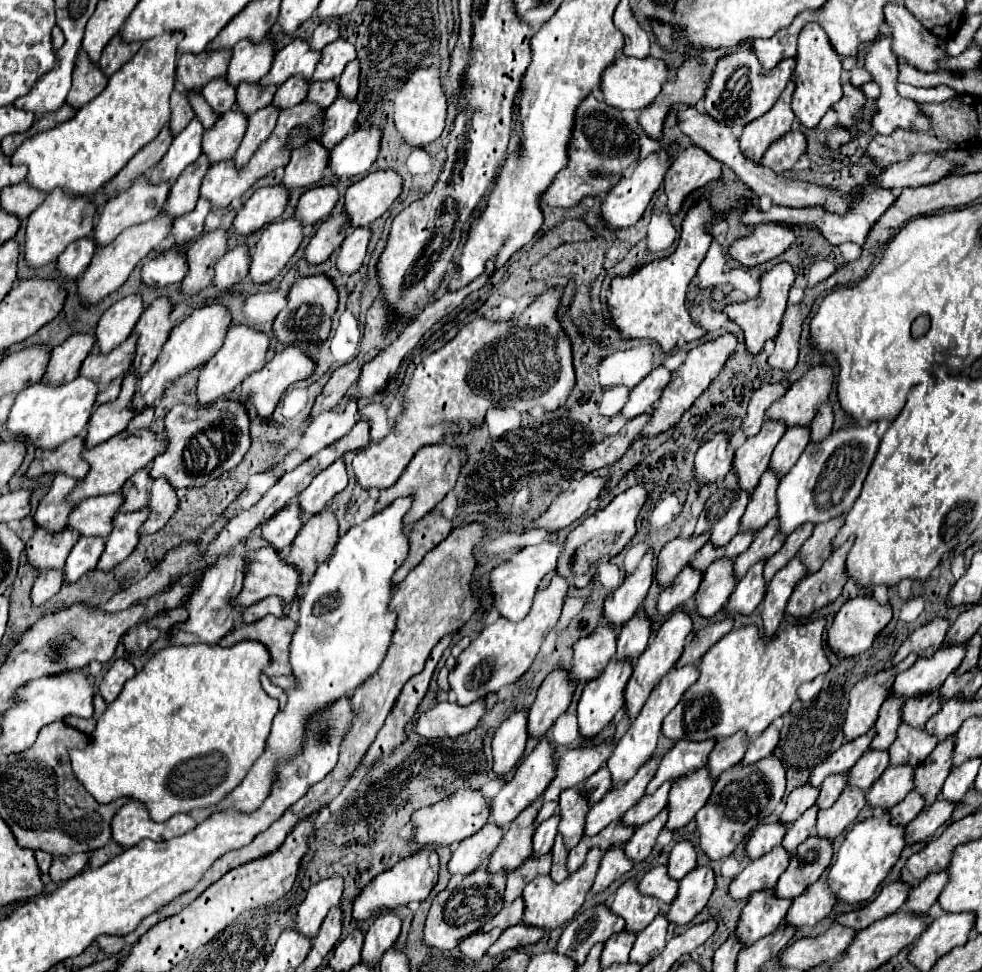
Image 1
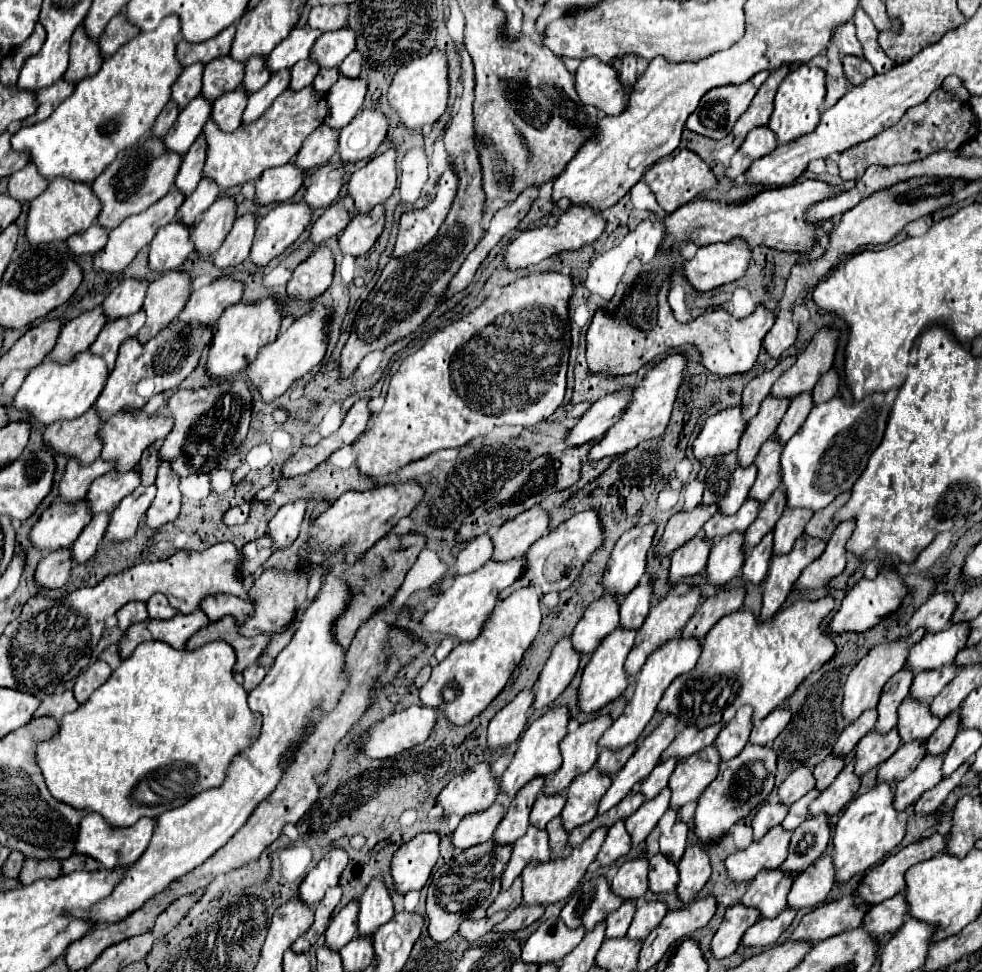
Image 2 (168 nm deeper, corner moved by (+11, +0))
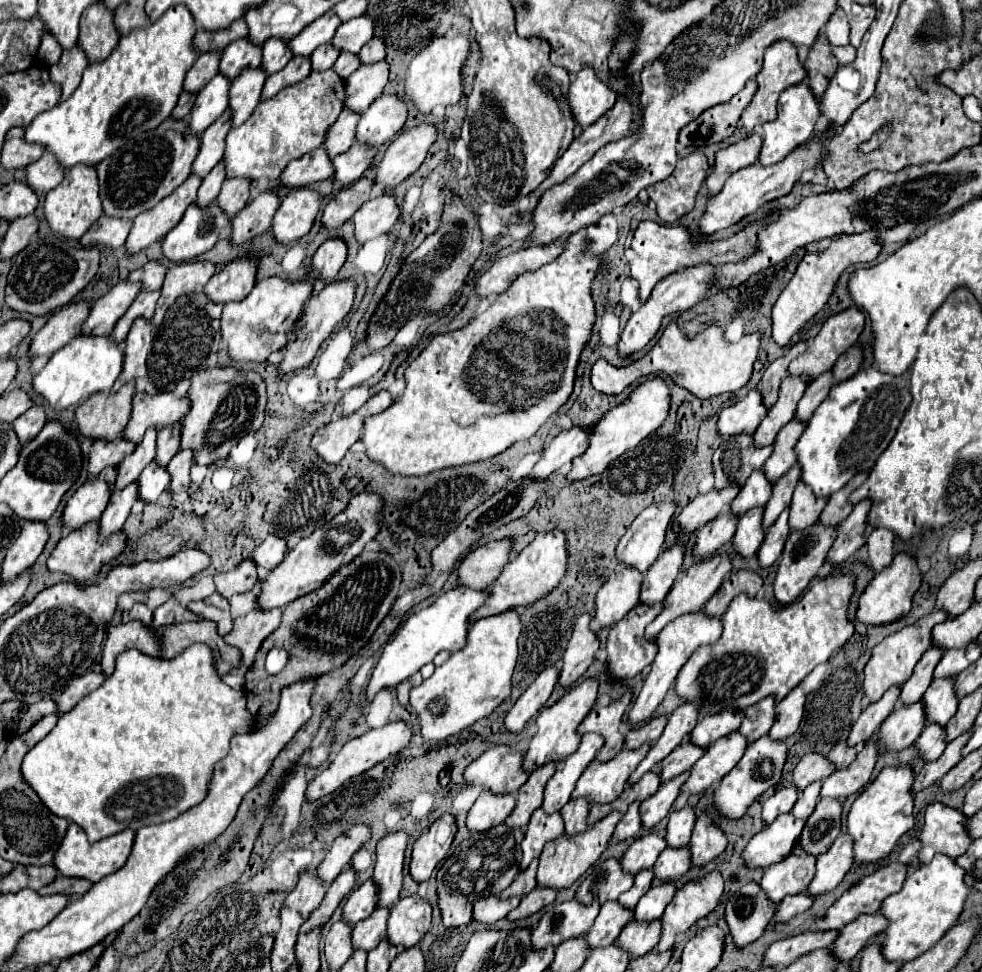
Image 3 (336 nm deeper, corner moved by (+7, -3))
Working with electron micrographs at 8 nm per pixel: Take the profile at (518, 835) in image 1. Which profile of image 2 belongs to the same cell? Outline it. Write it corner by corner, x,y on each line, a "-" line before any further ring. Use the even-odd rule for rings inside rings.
533,778
533,782
525,784
525,788
517,792
505,818
499,822
495,830
495,836
493,836
495,844
513,844
517,838
521,838
527,832
531,806
537,800
543,784
545,784
545,778

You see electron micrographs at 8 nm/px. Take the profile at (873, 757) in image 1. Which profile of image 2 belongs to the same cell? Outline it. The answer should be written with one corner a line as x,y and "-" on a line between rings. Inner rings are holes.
891,728
887,734
871,730
861,738
855,748
855,774
863,776
871,768
883,764
895,750
901,746
901,738
897,728

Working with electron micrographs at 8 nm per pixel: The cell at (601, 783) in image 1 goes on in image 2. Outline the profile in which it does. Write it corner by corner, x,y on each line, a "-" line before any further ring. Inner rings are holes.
629,744
629,748
621,748
621,750
617,750
617,752
603,748
603,750
601,750
601,754
599,754
597,768
599,768
601,772
611,774
611,776
613,776
613,774
617,774
617,772
625,766
625,762
633,756
635,748
637,748
637,744

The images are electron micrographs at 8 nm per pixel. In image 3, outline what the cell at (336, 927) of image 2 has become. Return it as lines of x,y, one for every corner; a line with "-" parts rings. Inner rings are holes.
369,879
365,883
361,883
345,901
343,905
343,921
347,925
357,925
359,921
367,919
373,909
375,909
375,901
377,901
377,887
375,883

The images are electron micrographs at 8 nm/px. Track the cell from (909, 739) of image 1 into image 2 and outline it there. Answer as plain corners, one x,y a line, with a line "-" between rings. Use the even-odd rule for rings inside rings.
907,696
903,704
899,706
899,736
903,742
911,742
915,738
927,740
933,730
937,730
941,720
929,712
929,702
927,700
917,700
913,696

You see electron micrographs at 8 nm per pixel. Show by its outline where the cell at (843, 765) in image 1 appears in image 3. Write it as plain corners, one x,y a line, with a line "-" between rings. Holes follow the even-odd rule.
893,687
877,703
867,705
863,709
861,717
855,721
855,725
853,725
851,733
849,733
847,745
849,747
855,747
857,743
867,741
879,729
879,725
889,717
889,713
893,711
897,699
899,699
899,687

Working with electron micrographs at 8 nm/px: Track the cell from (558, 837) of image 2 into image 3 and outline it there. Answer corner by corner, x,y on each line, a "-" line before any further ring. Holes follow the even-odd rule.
585,799
569,801
561,809
561,817
565,821
565,835
567,837
579,835
587,829
587,813
589,813
589,803

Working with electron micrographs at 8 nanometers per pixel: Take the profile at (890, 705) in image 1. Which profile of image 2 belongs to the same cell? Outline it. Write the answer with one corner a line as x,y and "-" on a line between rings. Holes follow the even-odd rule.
903,668
901,672
897,672
897,676
893,676
885,684
879,706
877,706
879,720
875,724
875,730
889,732
893,728
893,724
897,724
897,708
909,694
911,684
913,684
913,672
909,668

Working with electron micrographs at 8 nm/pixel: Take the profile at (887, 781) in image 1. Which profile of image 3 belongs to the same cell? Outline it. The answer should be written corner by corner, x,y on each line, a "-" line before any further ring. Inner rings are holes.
925,727
919,739
915,741
917,753
925,763
937,761
945,749
945,729
943,727

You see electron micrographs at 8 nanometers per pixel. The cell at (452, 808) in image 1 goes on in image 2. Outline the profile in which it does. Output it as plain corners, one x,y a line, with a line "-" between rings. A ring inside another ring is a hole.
481,762
455,776
439,794
437,804
445,814
459,814
461,818
489,808
499,794
499,778
493,776
489,764

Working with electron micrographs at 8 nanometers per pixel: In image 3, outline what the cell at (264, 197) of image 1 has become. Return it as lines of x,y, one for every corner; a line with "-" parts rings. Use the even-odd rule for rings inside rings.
317,149
311,151
309,155
291,161
283,171
281,171
281,185
283,187
307,187
311,183
319,183
325,181
333,175
333,165
329,161
329,157
325,155
325,149

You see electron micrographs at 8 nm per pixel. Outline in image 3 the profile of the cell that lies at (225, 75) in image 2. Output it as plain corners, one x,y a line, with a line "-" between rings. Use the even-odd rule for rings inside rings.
239,39
237,43
231,43
221,53
219,73
233,81
241,71
245,69
257,69
261,65
261,47
253,47
249,39

